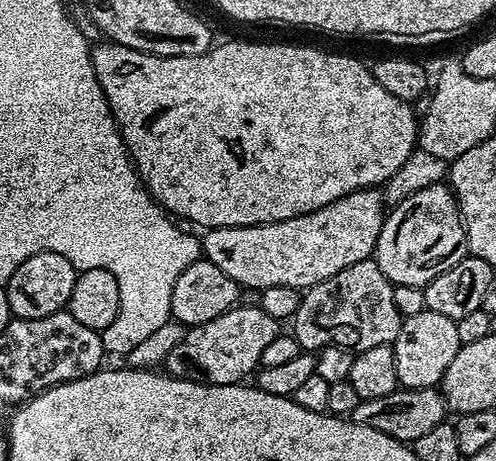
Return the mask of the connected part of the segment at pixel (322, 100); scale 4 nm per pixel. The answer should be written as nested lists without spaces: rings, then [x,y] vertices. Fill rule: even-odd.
[[[229,40],[226,44],[217,42],[198,56],[152,56],[122,44],[101,43],[105,44],[92,49],[95,74],[99,78],[99,86],[103,86],[103,94],[113,117],[117,119],[117,129],[133,157],[133,167],[137,169],[142,185],[148,188],[150,196],[166,212],[182,221],[190,220],[198,224],[201,230],[270,224],[299,218],[299,214],[311,214],[352,192],[384,186],[418,147],[419,116],[413,113],[414,105],[395,98],[395,94],[387,94],[372,71],[364,68],[353,56],[340,56],[337,52],[324,52],[321,48],[304,48],[301,44],[256,44],[253,40]]]

